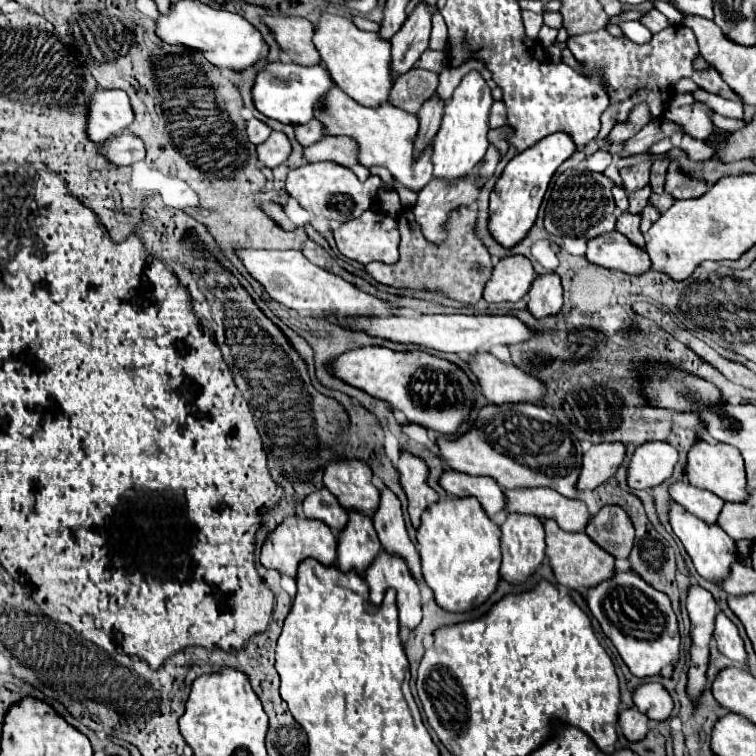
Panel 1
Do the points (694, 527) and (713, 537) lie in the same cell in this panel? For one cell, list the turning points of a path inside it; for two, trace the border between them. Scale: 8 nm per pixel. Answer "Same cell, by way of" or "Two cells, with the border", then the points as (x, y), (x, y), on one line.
Same cell, by way of (701, 539)

